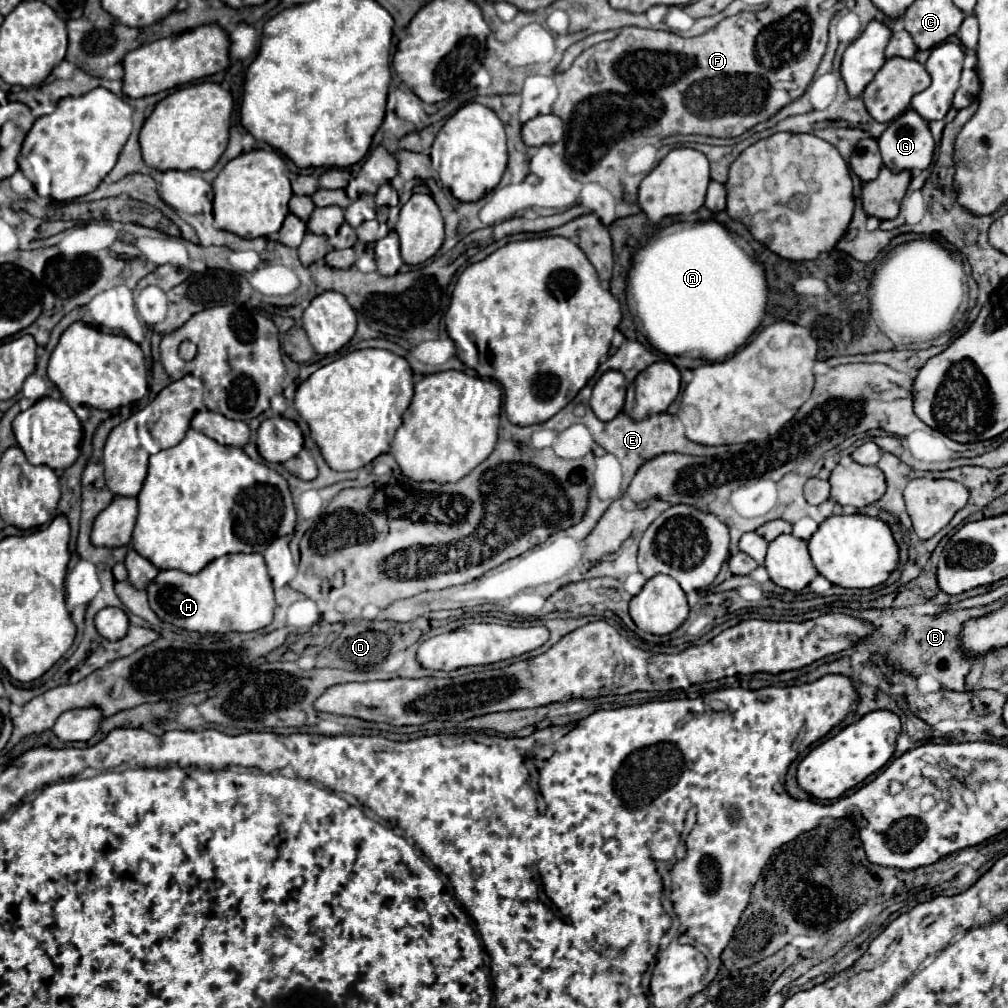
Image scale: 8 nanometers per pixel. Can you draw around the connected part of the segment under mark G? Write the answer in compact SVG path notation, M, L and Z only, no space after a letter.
M907 110L895 118L879 136L879 150L883 164L899 174L903 170L925 170L933 160L935 142L929 126L915 110Z

